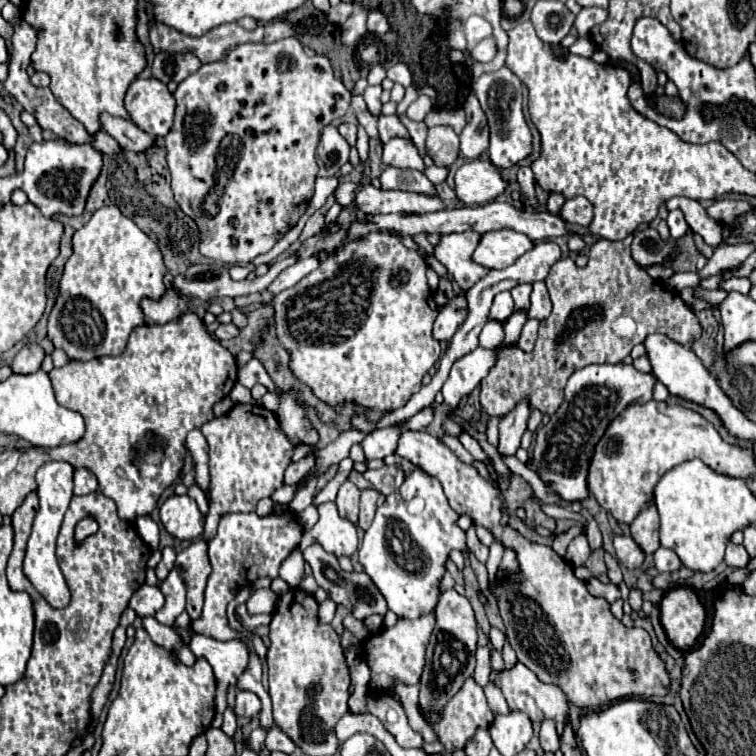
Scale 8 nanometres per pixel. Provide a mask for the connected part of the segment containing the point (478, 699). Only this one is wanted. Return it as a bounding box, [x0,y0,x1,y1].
[434,678,494,752]

